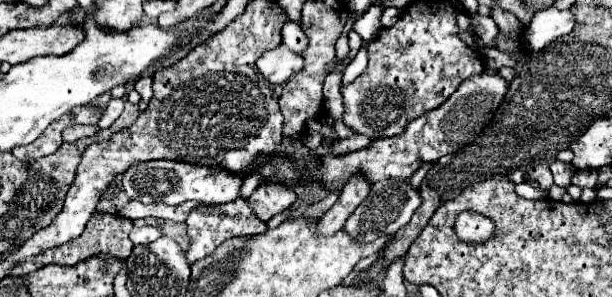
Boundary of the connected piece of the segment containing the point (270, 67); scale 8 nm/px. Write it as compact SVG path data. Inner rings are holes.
M282 44L280 48L264 52L258 58L256 66L270 84L284 84L286 80L290 80L290 76L294 76L296 72L300 72L304 68L304 60L300 54L290 52Z

